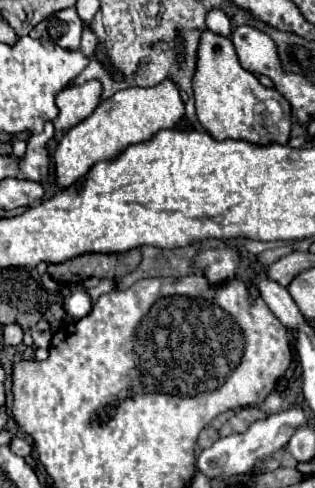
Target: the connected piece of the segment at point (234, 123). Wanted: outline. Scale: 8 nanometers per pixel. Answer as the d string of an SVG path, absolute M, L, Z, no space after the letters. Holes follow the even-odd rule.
M204 31L198 47L198 65L194 75L194 101L196 113L202 127L216 139L244 139L250 143L266 145L266 143L280 143L286 145L290 139L292 129L292 107L284 95L276 89L264 87L254 73L242 69L236 49L228 37L220 37L212 31ZM268 101L276 101L282 109L280 119L268 119L268 111L264 105Z

